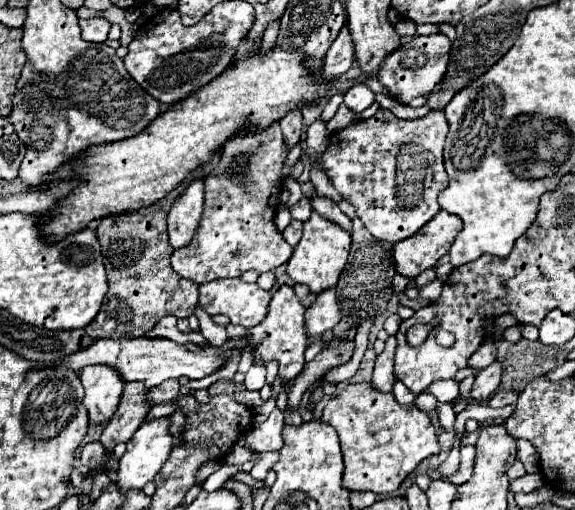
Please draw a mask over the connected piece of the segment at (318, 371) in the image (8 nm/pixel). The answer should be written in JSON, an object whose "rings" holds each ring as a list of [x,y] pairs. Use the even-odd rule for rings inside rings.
{"rings":[[[347,341],[347,343],[343,343],[343,345],[337,347],[337,349],[325,349],[325,351],[321,351],[321,353],[301,371],[301,375],[295,379],[295,385],[289,389],[289,401],[287,401],[287,405],[299,409],[299,401],[301,401],[303,393],[305,393],[317,379],[321,379],[331,367],[349,361],[351,355],[353,355],[353,341]]]}

